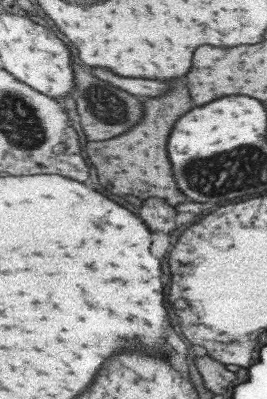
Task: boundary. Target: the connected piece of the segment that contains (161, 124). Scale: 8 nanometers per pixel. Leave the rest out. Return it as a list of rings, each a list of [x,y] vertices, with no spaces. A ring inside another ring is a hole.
[[[181,80],[173,82],[173,92],[155,100],[147,100],[147,116],[133,130],[107,141],[87,141],[88,158],[97,168],[99,182],[119,196],[136,196],[141,201],[147,198],[165,199],[171,206],[179,206],[188,202],[187,195],[179,188],[175,179],[173,163],[169,156],[169,136],[173,132],[173,124],[187,112],[195,108],[189,90],[181,84]]]

